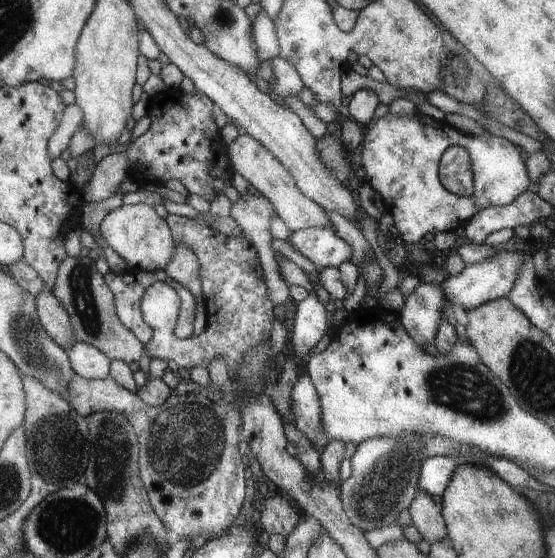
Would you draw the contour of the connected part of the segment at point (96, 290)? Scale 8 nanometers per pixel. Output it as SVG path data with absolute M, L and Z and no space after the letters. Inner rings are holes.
M68 255L59 266L58 279L53 292L59 297L69 312L73 324L74 338L106 353L110 360L120 359L126 364L138 361L144 354L144 344L122 324L117 315L115 298L101 272L96 269L96 261L90 257Z

